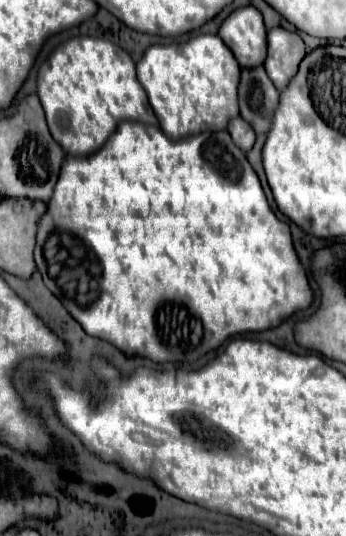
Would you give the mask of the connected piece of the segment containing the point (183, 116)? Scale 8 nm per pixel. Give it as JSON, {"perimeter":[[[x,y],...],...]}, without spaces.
{"perimeter":[[[198,34],[190,38],[188,42],[180,44],[168,44],[150,46],[142,58],[136,64],[138,82],[144,86],[150,106],[160,122],[162,132],[170,136],[172,140],[180,140],[184,136],[192,136],[194,132],[206,132],[206,130],[224,130],[226,122],[234,116],[238,116],[238,72],[240,66],[226,48],[226,44],[216,34]]]}

